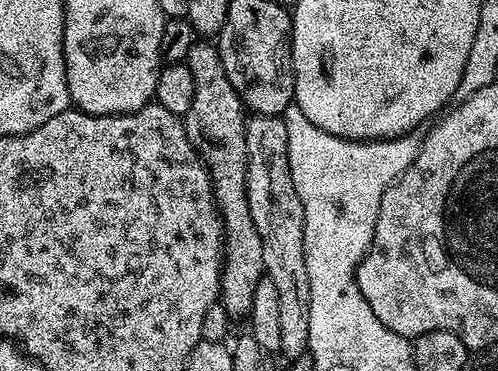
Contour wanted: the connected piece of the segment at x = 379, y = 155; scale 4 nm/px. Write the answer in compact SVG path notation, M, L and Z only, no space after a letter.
M294 104L285 108L282 115L288 133L288 163L290 176L294 180L294 192L302 200L304 213L304 251L306 252L306 276L316 284L314 292L324 296L324 278L342 274L356 276L361 260L366 256L374 240L374 228L378 224L378 208L382 196L414 164L420 155L419 133L404 134L400 138L375 138L373 142L355 142L349 138L339 138L318 124L310 124L306 116Z

